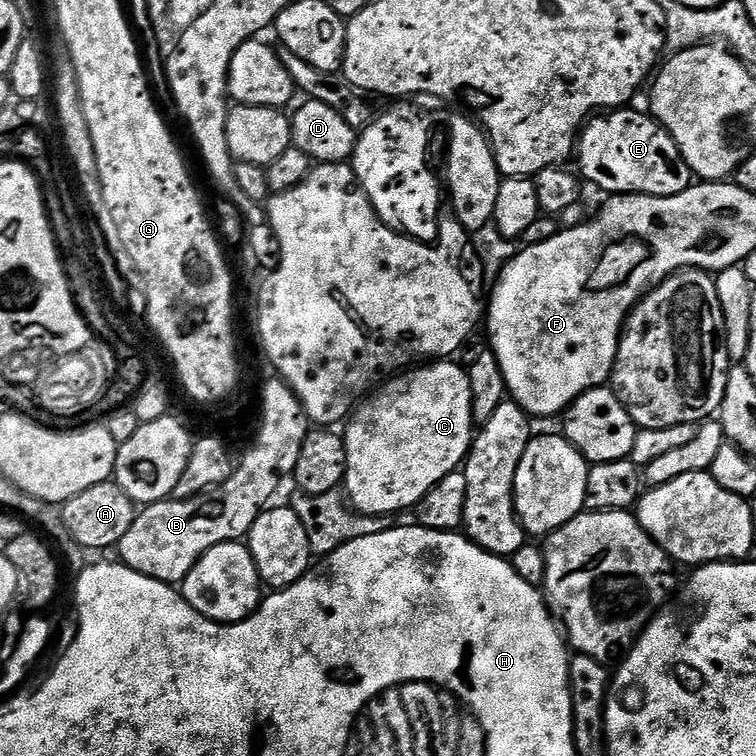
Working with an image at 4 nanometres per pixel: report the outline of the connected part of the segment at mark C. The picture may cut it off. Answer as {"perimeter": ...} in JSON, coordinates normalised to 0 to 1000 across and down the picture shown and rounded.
{"perimeter":[[[566,479],[560,484],[546,485],[533,495],[525,495],[517,499],[507,512],[493,517],[491,522],[475,536],[459,557],[458,565],[452,571],[455,589],[458,590],[458,627],[455,628],[452,646],[458,652],[459,665],[464,668],[475,681],[519,685],[522,684],[522,677],[534,677],[538,672],[540,676],[549,673],[550,668],[556,665],[556,661],[563,659],[563,653],[569,653],[569,648],[574,648],[574,643],[579,643],[579,638],[585,638],[585,632],[590,632],[597,624],[604,623],[604,620],[612,615],[614,610],[618,608],[619,597],[624,594],[627,581],[622,500],[612,485],[607,487],[606,483],[598,480],[603,479]]]}

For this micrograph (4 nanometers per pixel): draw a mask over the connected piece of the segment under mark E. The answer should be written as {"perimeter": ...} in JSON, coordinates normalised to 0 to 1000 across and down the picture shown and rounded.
{"perimeter":[[[836,140],[779,157],[765,181],[765,206],[766,201],[766,231],[800,257],[886,259],[902,257],[918,242],[913,220],[886,176],[856,147],[840,148]]]}

